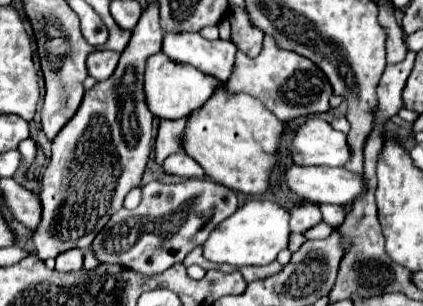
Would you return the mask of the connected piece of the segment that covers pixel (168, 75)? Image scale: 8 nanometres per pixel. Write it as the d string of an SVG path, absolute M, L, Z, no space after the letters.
M157 52L151 58L147 58L145 76L143 76L143 92L147 96L147 108L155 118L161 118L161 120L185 118L193 110L203 106L209 100L209 96L215 92L215 88L219 86L223 84L219 84L215 78L195 70L193 66L175 62L167 58L167 54L163 52Z

